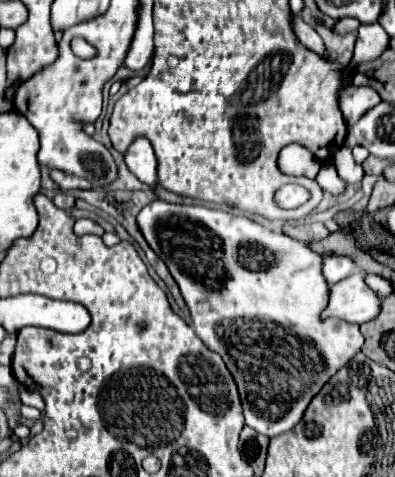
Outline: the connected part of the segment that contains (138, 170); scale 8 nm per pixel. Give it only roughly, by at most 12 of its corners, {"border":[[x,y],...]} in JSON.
{"border":[[146,136],[124,152],[130,172],[156,190],[158,160]]}

